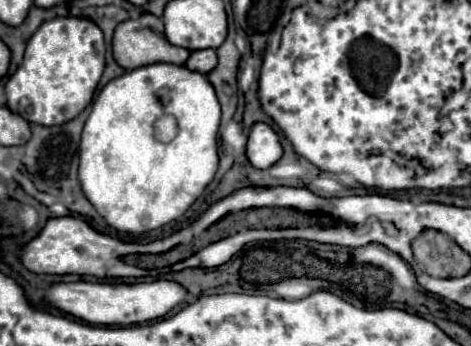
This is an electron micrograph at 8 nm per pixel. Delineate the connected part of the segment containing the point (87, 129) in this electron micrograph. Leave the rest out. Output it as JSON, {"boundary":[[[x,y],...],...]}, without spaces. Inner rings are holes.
{"boundary":[[[160,62],[124,72],[120,78],[110,80],[100,90],[84,124],[80,142],[82,176],[78,170],[84,196],[94,204],[98,214],[120,232],[140,234],[146,232],[146,224],[148,230],[154,230],[172,222],[188,210],[188,206],[202,194],[202,190],[216,174],[218,124],[220,104],[206,74],[190,72],[186,66]],[[166,114],[176,118],[178,134],[170,142],[160,142],[154,136],[154,122]]]}

